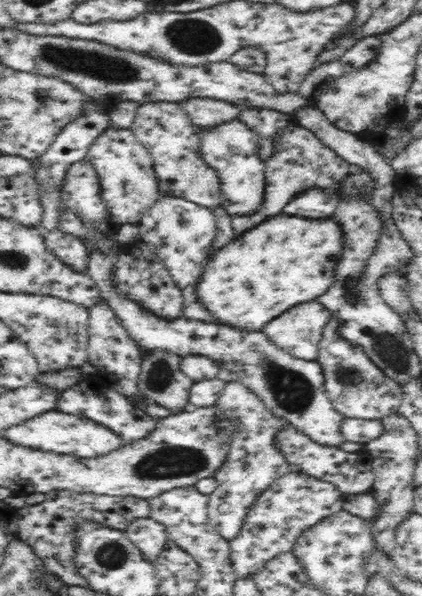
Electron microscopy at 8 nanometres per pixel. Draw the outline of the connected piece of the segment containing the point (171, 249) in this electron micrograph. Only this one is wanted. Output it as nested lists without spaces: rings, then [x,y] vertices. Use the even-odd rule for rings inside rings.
[[[162,195],[143,214],[137,224],[141,232],[141,240],[152,248],[159,261],[171,273],[175,284],[181,288],[184,298],[182,314],[188,319],[213,322],[213,316],[205,310],[205,306],[197,298],[197,280],[205,264],[213,258],[213,238],[217,236],[217,221],[214,209],[196,205],[184,198]]]

